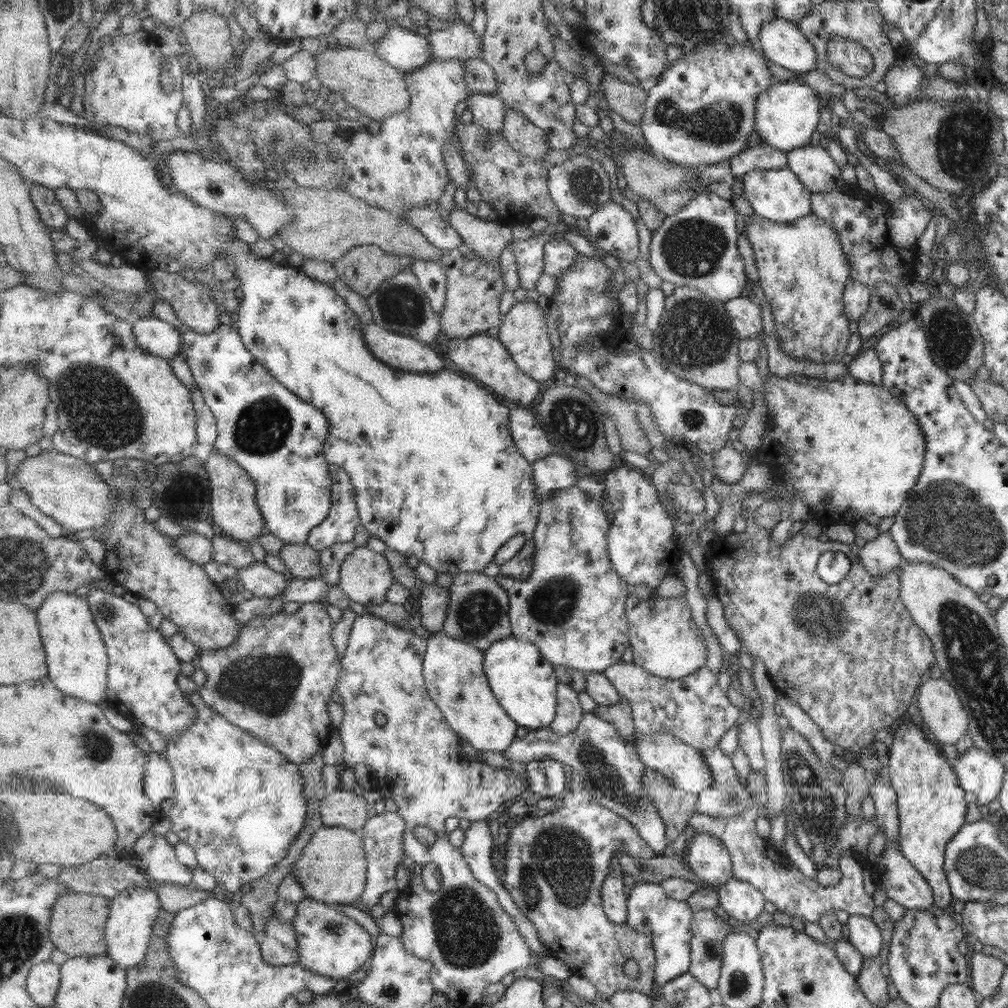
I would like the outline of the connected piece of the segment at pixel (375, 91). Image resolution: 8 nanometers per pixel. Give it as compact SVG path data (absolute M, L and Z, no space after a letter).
M334 46L315 56L318 64L316 76L321 84L335 93L339 101L358 108L361 114L383 121L388 116L409 110L411 95L405 74L370 47L359 49Z

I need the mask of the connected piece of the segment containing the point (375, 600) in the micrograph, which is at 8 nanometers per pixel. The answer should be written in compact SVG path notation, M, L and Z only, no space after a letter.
M364 545L345 559L338 585L352 601L372 607L385 602L395 582L387 557Z

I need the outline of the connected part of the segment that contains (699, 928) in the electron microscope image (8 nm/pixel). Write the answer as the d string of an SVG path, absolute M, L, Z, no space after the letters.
M702 909L694 914L689 972L714 992L722 968L722 942L734 929L724 917L713 913L711 909Z

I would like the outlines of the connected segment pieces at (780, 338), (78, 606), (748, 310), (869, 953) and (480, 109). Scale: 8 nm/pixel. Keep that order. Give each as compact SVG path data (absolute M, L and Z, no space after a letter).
M753 211L748 216L749 218L745 218L743 222L745 226L743 226L743 231L745 231L745 237L747 237L747 241L751 244L751 250L753 251L753 260L754 264L757 268L757 292L759 296L762 297L762 300L766 302L768 308L771 311L772 319L774 322L774 335L779 345L779 348L792 359L796 361L805 361L808 363L828 363L828 362L845 362L847 360L847 355L845 353L845 344L847 339L849 338L849 330L847 329L848 325L848 317L843 314L843 287L845 281L850 276L850 262L848 258L843 254L841 245L839 243L839 238L837 238L837 234L831 230L831 226L825 222L825 220L819 220L819 218L815 218L816 216L813 213L806 214L805 216L800 216L801 218L797 218L797 220L793 220L793 222L789 222L789 224L781 224L779 222L772 222L771 220L767 220L767 218L763 218L762 216L757 216Z
M52 592L39 609L38 622L43 628L42 640L46 649L49 678L59 688L75 698L91 704L101 704L104 710L109 706L106 690L109 685L108 671L110 657L102 632L89 610L87 599L77 593Z
M738 297L723 304L731 328L740 339L753 339L761 330L759 308L747 298Z
M849 916L845 929L845 939L855 947L862 957L877 957L881 950L882 938L879 930L870 918Z
M471 93L466 100L466 106L472 113L473 123L489 131L501 133L507 108L501 97Z

